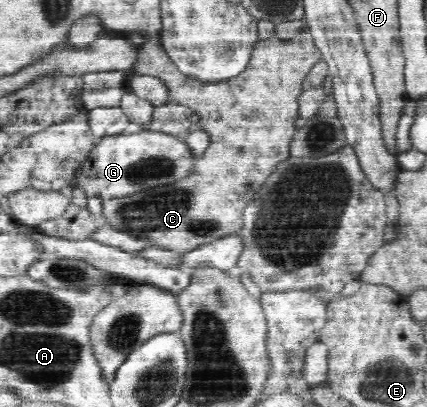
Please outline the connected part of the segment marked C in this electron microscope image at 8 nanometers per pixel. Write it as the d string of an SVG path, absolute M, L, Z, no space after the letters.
M306 24L298 36L282 41L276 36L261 39L252 52L249 68L243 76L227 83L205 84L195 79L188 79L179 74L175 65L164 54L159 40L144 41L142 59L133 72L141 76L157 76L165 80L170 88L171 100L185 104L200 115L202 128L210 134L210 145L199 156L194 171L173 184L143 189L127 196L107 198L103 200L102 212L115 228L123 228L131 235L155 238L159 247L170 249L175 253L191 251L193 248L225 236L236 234L243 224L245 206L256 198L255 192L265 182L265 178L275 170L279 162L289 158L289 146L297 130L297 120L301 118L299 97L304 91L309 71L323 60L320 50Z

